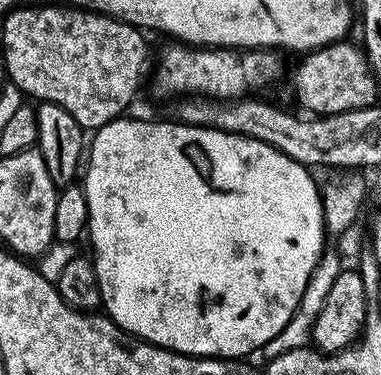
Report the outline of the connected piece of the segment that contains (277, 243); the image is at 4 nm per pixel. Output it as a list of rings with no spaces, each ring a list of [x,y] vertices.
[[[125,115],[116,118],[115,121],[106,123],[101,129],[95,130],[90,137],[90,148],[86,153],[86,168],[82,173],[82,188],[86,195],[86,203],[88,204],[86,237],[87,240],[92,240],[93,254],[91,253],[91,256],[94,258],[96,274],[98,275],[98,287],[100,288],[100,300],[102,302],[103,312],[111,317],[125,333],[131,333],[133,337],[138,337],[141,341],[149,341],[151,345],[160,345],[164,349],[173,349],[175,353],[185,353],[188,357],[219,357],[221,359],[247,358],[247,353],[252,353],[255,349],[256,352],[263,350],[264,345],[270,343],[270,339],[274,339],[274,335],[278,335],[278,331],[282,331],[282,327],[286,327],[286,323],[290,323],[290,319],[302,299],[302,291],[306,291],[306,283],[310,283],[310,275],[318,267],[321,255],[326,252],[326,245],[324,245],[324,237],[326,238],[326,230],[324,227],[324,198],[322,196],[321,186],[319,184],[316,186],[315,179],[308,174],[311,173],[309,166],[290,159],[290,155],[280,153],[274,147],[270,147],[258,139],[250,139],[246,135],[234,135],[233,133],[218,131],[217,129],[203,129],[197,125],[181,125],[171,119],[160,120],[135,121],[132,117]]]

